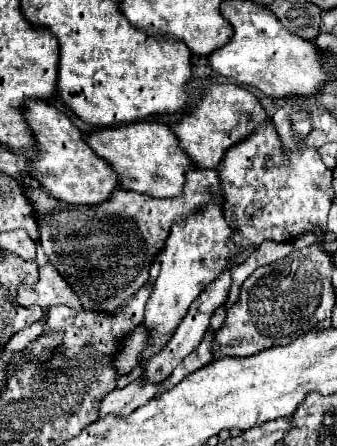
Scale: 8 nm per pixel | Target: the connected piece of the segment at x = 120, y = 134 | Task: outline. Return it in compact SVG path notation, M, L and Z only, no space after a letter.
M133 122L133 124L125 124L121 128L105 128L105 130L97 130L93 134L89 134L85 138L85 142L97 152L97 156L105 158L113 170L119 174L119 182L121 188L125 190L135 190L147 196L155 196L155 198L177 198L183 196L183 188L185 188L185 176L189 170L195 170L193 160L179 148L179 140L173 134L173 130L163 124L163 122Z

